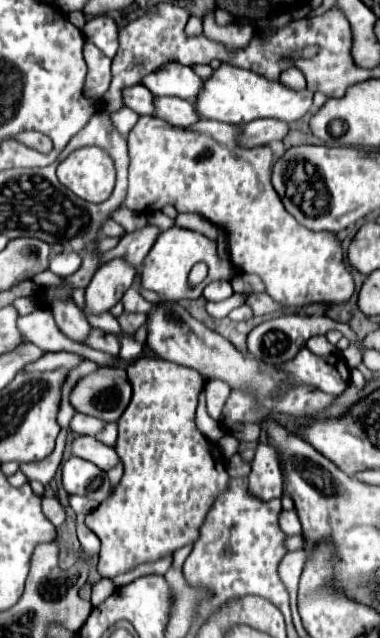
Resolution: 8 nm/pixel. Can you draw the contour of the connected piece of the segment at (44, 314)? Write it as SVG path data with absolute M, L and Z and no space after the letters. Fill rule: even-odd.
M42 306L42 308L38 308L36 312L32 312L28 316L20 316L18 318L18 330L28 342L42 348L44 352L54 352L54 350L78 352L84 358L94 360L98 366L112 366L116 362L116 358L110 356L110 354L92 350L84 344L78 344L78 342L62 336L62 332L56 328L54 316L52 316L48 306Z

